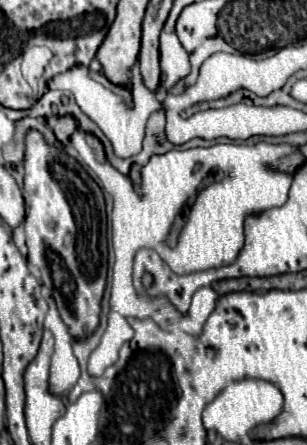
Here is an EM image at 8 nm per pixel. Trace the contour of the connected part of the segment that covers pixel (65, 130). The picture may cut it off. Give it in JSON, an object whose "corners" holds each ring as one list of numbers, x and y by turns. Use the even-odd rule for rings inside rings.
{"corners":[[62,116,62,118,56,118,56,124,54,124,54,134,56,134,56,140,66,144,70,134,76,130,76,120,72,120,72,116]]}

